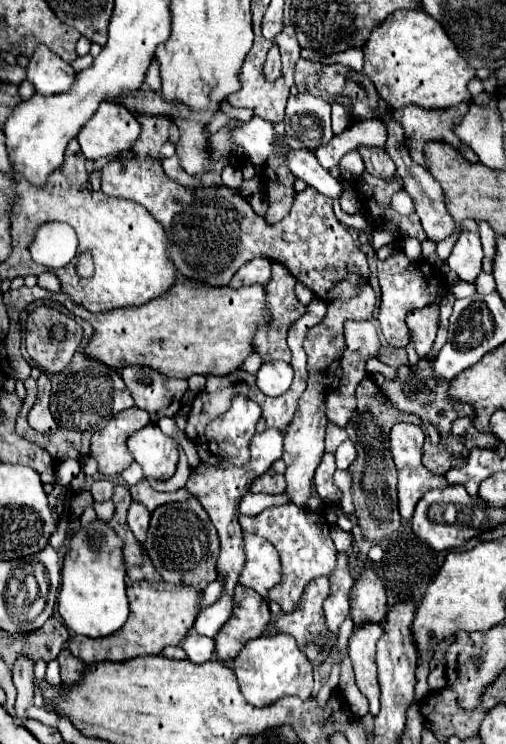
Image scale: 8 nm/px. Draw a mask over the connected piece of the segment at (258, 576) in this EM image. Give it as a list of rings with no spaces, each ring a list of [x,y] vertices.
[[[244,532],[244,554],[246,554],[246,562],[238,582],[242,586],[254,588],[266,598],[268,588],[272,588],[272,584],[280,580],[278,552],[262,536]]]

